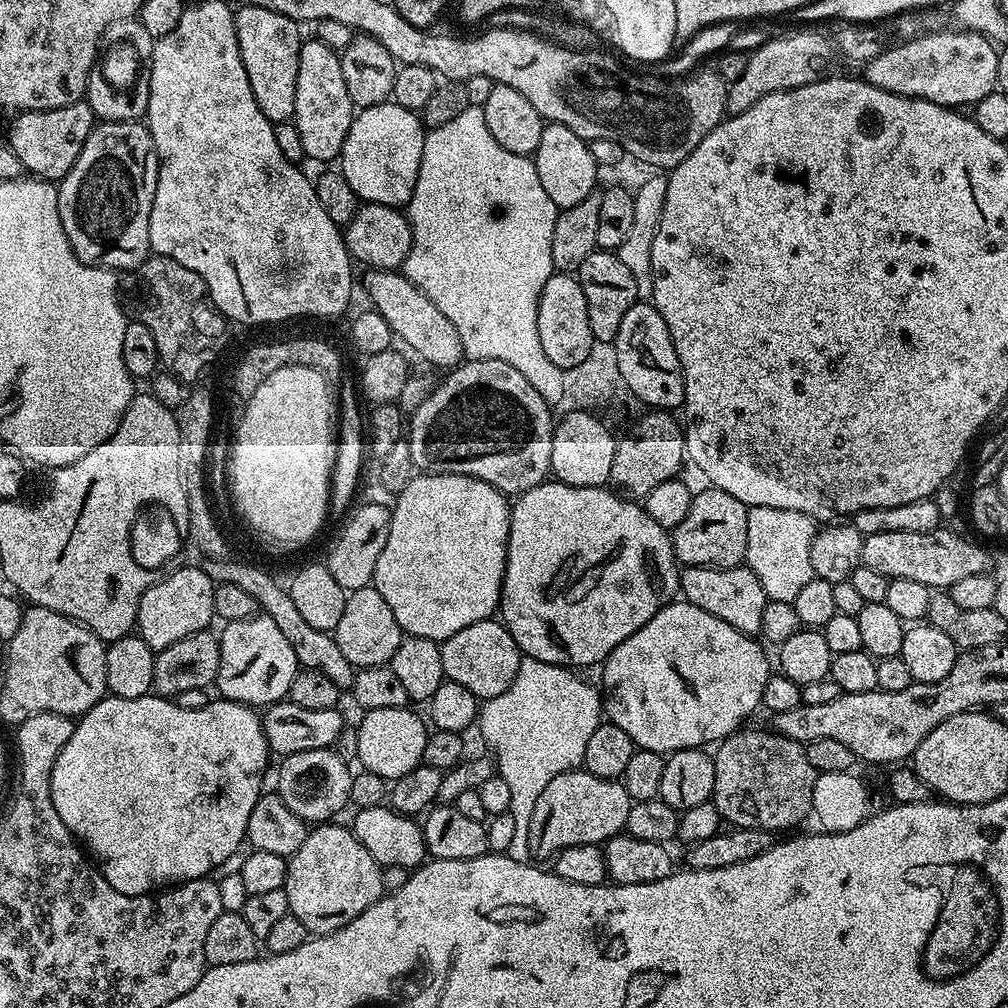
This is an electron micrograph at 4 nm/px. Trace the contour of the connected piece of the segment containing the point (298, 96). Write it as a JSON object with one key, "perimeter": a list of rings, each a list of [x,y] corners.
{"perimeter":[[[318,38],[305,39],[300,45],[298,54],[298,82],[294,90],[294,123],[298,138],[302,138],[302,150],[305,157],[312,160],[335,161],[346,142],[346,134],[352,125],[354,105],[350,94],[346,94],[346,78],[342,78],[342,62],[337,49],[326,46]]]}

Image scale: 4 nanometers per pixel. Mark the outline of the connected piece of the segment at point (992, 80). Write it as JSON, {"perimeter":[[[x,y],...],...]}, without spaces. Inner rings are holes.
{"perimeter":[[[951,31],[926,32],[910,42],[888,48],[867,62],[863,79],[887,92],[922,98],[947,108],[975,106],[997,87],[1000,52],[993,41],[978,32]]]}

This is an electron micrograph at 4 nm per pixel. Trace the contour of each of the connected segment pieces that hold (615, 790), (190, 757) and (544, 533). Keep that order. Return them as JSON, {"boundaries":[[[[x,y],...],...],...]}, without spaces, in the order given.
{"boundaries":[[[[583,770],[558,774],[558,778],[553,778],[546,790],[538,794],[534,815],[530,817],[528,845],[533,857],[537,861],[551,861],[570,846],[603,845],[624,832],[633,803],[619,779],[598,778]]],[[[108,694],[99,700],[91,710],[75,721],[70,742],[62,746],[52,771],[52,797],[54,810],[58,810],[58,818],[66,822],[66,826],[77,841],[90,853],[91,859],[98,865],[100,873],[118,890],[118,894],[127,896],[147,896],[157,890],[169,886],[184,884],[187,880],[203,880],[211,877],[216,866],[234,850],[248,835],[250,810],[254,810],[254,802],[262,794],[264,771],[268,768],[270,749],[264,737],[264,721],[257,709],[223,698],[213,699],[202,710],[186,710],[178,706],[175,699],[149,694],[142,698],[118,698]]],[[[545,482],[515,497],[510,511],[512,521],[508,531],[508,557],[500,591],[498,616],[524,656],[533,656],[542,662],[560,664],[563,668],[575,666],[580,669],[586,667],[587,664],[597,663],[596,665],[599,665],[607,660],[609,654],[619,644],[626,642],[626,638],[630,638],[630,634],[634,634],[642,626],[646,626],[646,622],[650,622],[650,618],[654,618],[654,614],[658,614],[658,610],[673,603],[675,596],[672,595],[677,595],[680,587],[680,572],[676,553],[672,551],[672,537],[669,529],[658,526],[658,522],[654,522],[654,518],[650,518],[650,514],[646,514],[646,510],[637,501],[625,500],[624,497],[617,496],[615,491],[604,486],[587,488],[559,482]]]]}

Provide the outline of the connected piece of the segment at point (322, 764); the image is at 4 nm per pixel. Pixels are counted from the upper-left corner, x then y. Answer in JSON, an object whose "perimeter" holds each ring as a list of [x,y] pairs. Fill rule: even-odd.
{"perimeter":[[[332,748],[296,752],[279,761],[280,773],[276,776],[275,791],[306,822],[328,822],[350,804],[350,782],[353,769]],[[316,820],[316,821],[312,821]]]}

